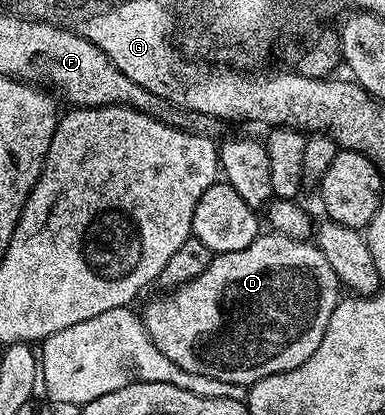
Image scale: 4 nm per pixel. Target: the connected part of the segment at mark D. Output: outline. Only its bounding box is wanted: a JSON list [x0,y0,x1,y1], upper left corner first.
[142,231,342,386]

